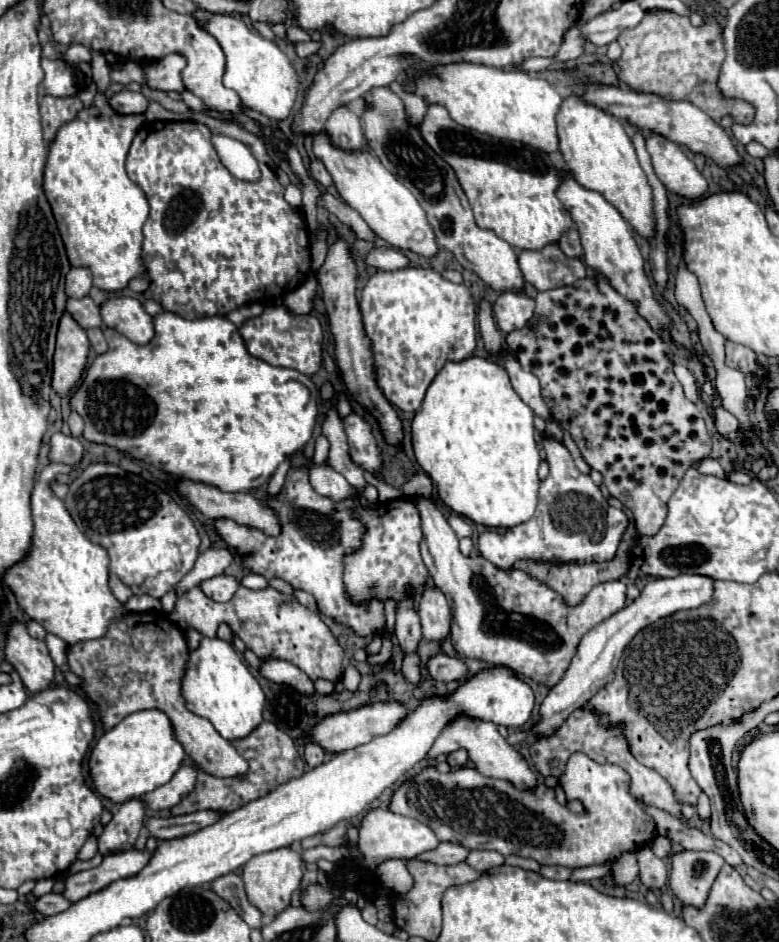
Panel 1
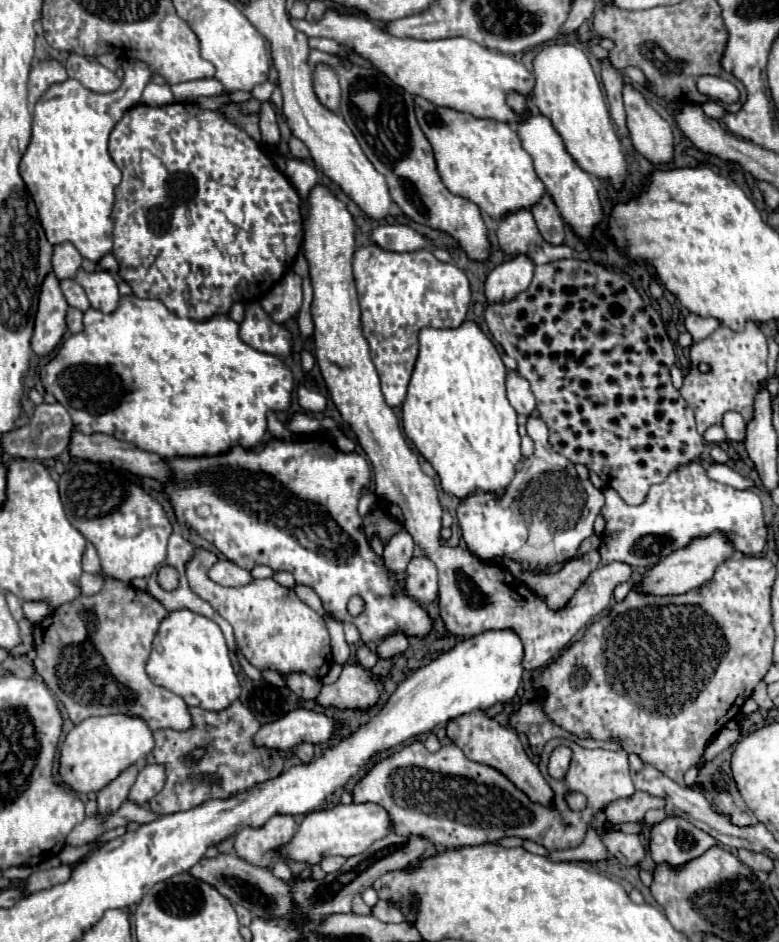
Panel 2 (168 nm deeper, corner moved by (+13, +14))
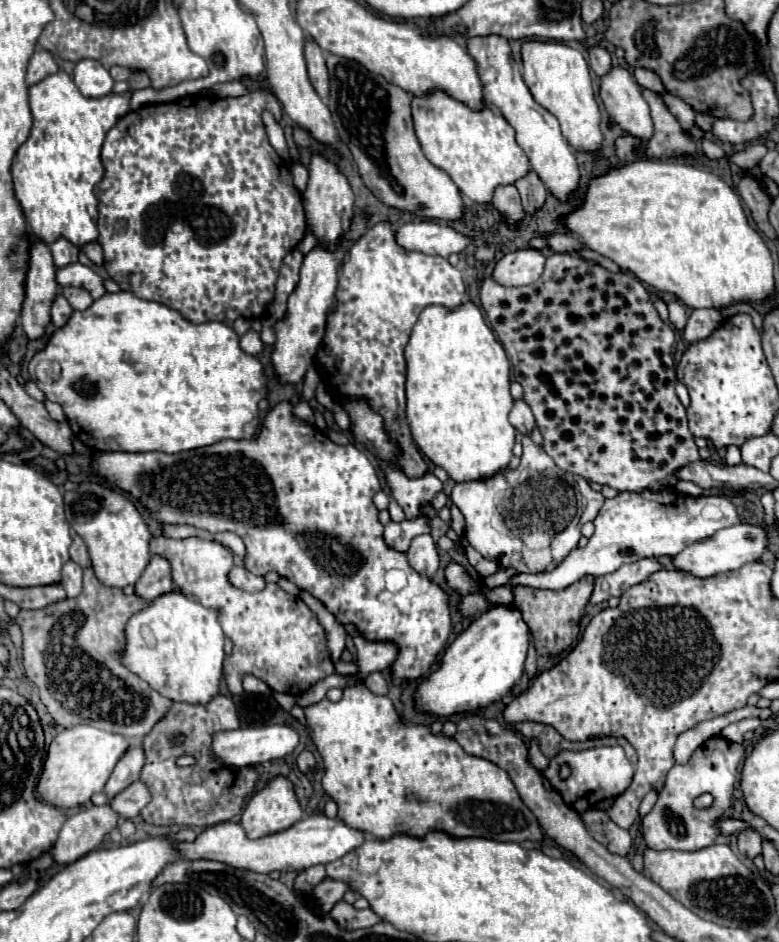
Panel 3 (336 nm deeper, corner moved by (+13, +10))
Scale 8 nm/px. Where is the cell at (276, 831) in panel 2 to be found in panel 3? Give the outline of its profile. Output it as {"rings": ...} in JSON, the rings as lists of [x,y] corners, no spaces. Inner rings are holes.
{"rings":[[[278,776],[266,788],[258,790],[242,812],[242,828],[250,840],[288,830],[304,812],[294,796],[292,784]]]}

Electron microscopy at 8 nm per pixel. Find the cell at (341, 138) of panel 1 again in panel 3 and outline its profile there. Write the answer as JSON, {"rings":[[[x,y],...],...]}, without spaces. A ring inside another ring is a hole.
{"rings":[[[308,38],[306,40],[306,50],[304,50],[304,56],[306,56],[306,64],[308,64],[308,76],[310,76],[310,82],[314,86],[314,90],[318,92],[318,96],[322,100],[328,98],[328,92],[330,92],[330,78],[328,78],[328,68],[326,68],[326,58],[320,50],[320,46]]]}

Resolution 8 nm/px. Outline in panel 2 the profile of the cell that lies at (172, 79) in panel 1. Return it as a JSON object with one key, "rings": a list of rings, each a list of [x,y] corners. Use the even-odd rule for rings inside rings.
{"rings":[[[128,60],[128,68],[136,68],[136,72],[128,72],[128,98],[110,98],[110,94],[96,94],[92,90],[86,90],[80,82],[66,80],[52,84],[34,106],[32,138],[20,160],[20,176],[34,198],[38,218],[48,242],[60,244],[68,240],[84,258],[92,262],[98,262],[104,254],[112,250],[114,222],[110,220],[110,212],[114,204],[114,188],[122,180],[120,170],[108,154],[108,136],[116,122],[122,118],[122,114],[140,102],[142,90],[150,82],[152,74],[148,66],[144,70],[144,64],[138,60]]]}

